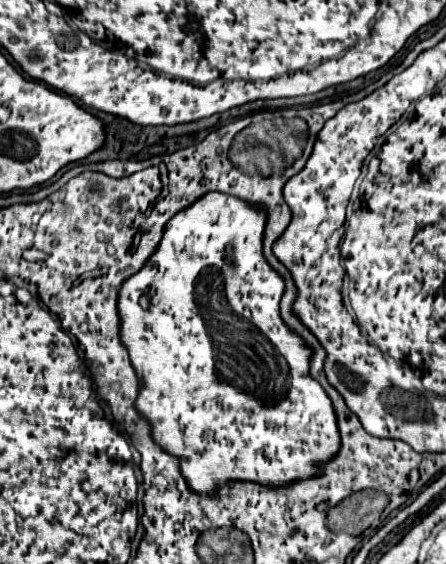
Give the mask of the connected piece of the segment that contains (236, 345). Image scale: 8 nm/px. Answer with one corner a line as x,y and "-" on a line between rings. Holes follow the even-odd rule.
210,191
210,193
202,195
200,199
196,199
192,205
178,211
164,225
164,233
162,233
162,239
160,239
156,251
150,255
150,259
144,263
144,267
138,273
134,273
132,277
128,277
126,281
122,281
122,285
118,289
120,341
126,347
126,351
130,355
130,363
140,381
140,391
134,401
134,407
148,421
150,435
152,435
154,443
162,451
166,451
168,455
172,455
180,461
178,463
180,475
186,481
188,489
196,495
214,495
222,485
226,485
230,481
250,481
250,483
258,483
264,487
282,489
282,487
292,485
298,479
320,477
322,467
340,449
340,431
338,431
332,401
328,399
322,385
310,377
310,359
312,359
314,351
306,345
306,341
298,333
294,333
290,327
286,327
286,323
280,317
280,299
284,295
284,279
268,265
264,251
262,251
266,219
268,219
268,211
264,205
248,203
234,195
-
220,279
222,279
222,291
224,291
230,311
236,317
240,317
240,319
234,319
234,323
224,323
224,319
220,319
-
250,329
252,329
252,333
256,333
256,331
260,333
260,353
254,351
254,347
252,347

